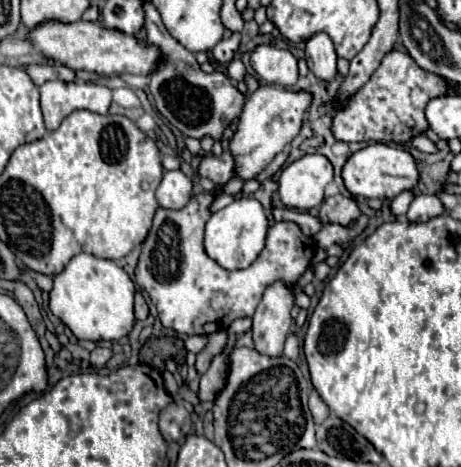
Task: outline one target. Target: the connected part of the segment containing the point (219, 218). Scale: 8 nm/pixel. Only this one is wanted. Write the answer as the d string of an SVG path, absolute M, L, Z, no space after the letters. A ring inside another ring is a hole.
M254 197L236 199L234 203L216 211L208 219L206 233L204 233L204 249L208 257L212 257L220 267L228 271L246 269L262 251L266 229L268 229L268 219L264 215L264 207L260 205L260 201Z

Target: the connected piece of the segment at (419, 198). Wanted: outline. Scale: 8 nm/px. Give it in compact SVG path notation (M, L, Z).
M416 195L414 201L410 203L410 209L406 213L408 221L428 221L432 217L438 217L444 213L444 205L436 195Z

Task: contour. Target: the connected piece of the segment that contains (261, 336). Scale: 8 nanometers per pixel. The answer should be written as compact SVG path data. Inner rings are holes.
M274 281L268 285L260 305L256 307L252 327L254 347L260 353L270 357L282 355L282 345L292 325L290 311L294 305L294 289L290 285L284 281Z

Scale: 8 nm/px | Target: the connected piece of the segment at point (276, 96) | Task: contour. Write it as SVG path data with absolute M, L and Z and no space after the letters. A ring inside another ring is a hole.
M260 85L246 101L244 111L238 121L238 131L230 141L230 151L238 161L238 177L252 177L264 169L290 141L300 133L302 115L308 111L312 103L312 95L306 91L276 87L276 85Z

